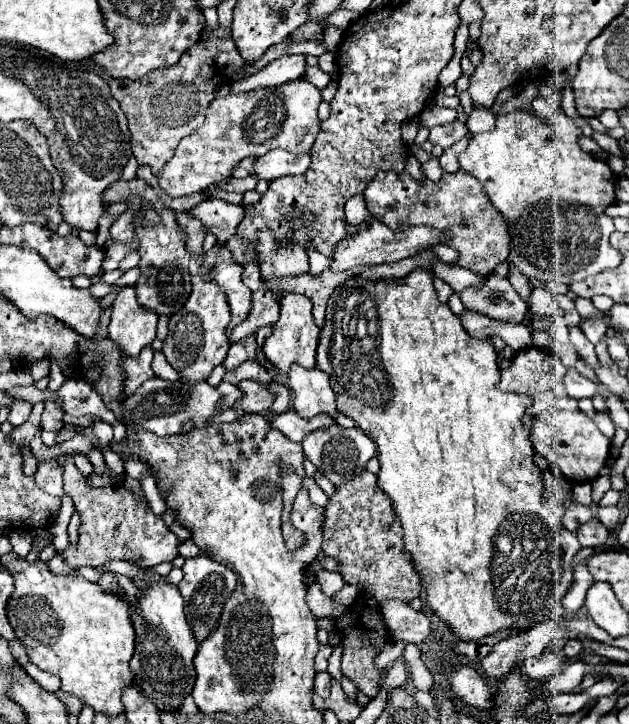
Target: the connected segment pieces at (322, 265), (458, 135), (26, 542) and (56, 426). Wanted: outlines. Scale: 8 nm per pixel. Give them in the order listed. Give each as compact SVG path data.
M306 248L306 252L308 252L309 257L309 265L311 274L321 274L322 272L328 270L330 268L330 257L324 256L324 254L320 254L316 248Z
M454 120L450 124L442 124L442 126L434 126L430 128L430 142L434 146L442 146L442 148L450 148L452 144L456 144L458 140L462 140L468 134L468 128L460 122Z
M12 532L10 534L10 542L12 542L12 552L18 554L20 558L26 558L30 548L32 548L32 538L28 532Z
M46 400L46 410L42 414L42 430L60 432L62 424L64 424L62 416L64 416L64 410L60 408L60 404L56 400Z

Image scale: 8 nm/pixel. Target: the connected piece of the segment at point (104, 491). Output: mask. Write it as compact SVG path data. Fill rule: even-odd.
M72 454L58 456L56 462L64 468L64 492L66 492L66 496L70 496L74 500L74 506L76 506L76 510L80 514L80 522L82 522L80 530L78 530L80 532L78 542L70 542L66 550L58 552L68 566L102 566L104 562L112 562L112 560L126 560L126 562L136 562L138 566L146 568L146 566L156 566L160 562L172 562L178 556L178 542L180 542L178 536L164 524L162 516L154 516L154 512L150 510L146 500L140 500L138 494L124 488L122 484L102 486L102 488L88 486L86 478L74 466Z

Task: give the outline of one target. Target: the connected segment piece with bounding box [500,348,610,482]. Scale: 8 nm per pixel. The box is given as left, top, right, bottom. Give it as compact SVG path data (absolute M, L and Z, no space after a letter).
M524 348L516 352L512 364L500 372L500 388L528 394L534 400L522 418L524 424L532 430L530 440L534 450L572 482L592 482L610 458L610 438L606 438L594 426L594 422L584 412L580 412L576 400L568 398L564 390L558 388L558 370L562 374L562 368L562 360L556 354Z

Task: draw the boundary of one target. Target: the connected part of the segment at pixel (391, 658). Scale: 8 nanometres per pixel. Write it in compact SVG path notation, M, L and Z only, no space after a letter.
M402 640L388 641L376 657L376 667L387 668L392 665L402 655L405 645L406 642Z

